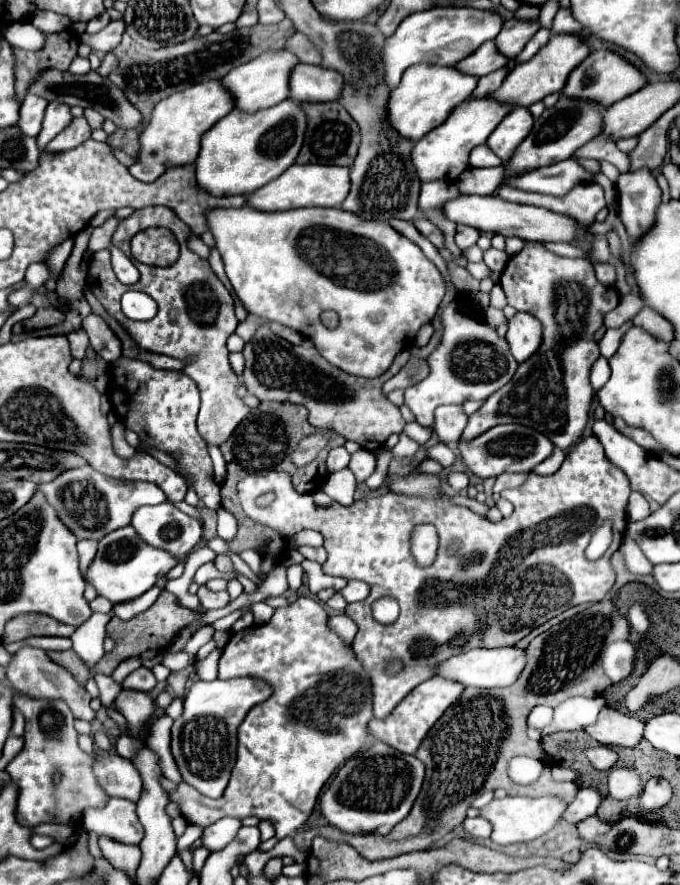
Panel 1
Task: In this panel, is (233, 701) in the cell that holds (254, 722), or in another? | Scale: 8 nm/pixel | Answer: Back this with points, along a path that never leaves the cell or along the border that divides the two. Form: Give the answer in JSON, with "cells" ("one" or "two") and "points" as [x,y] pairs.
{"cells":"two","points":[[238,745],[238,730],[241,723],[245,720],[247,713],[250,713],[250,710],[255,705],[269,698]]}

